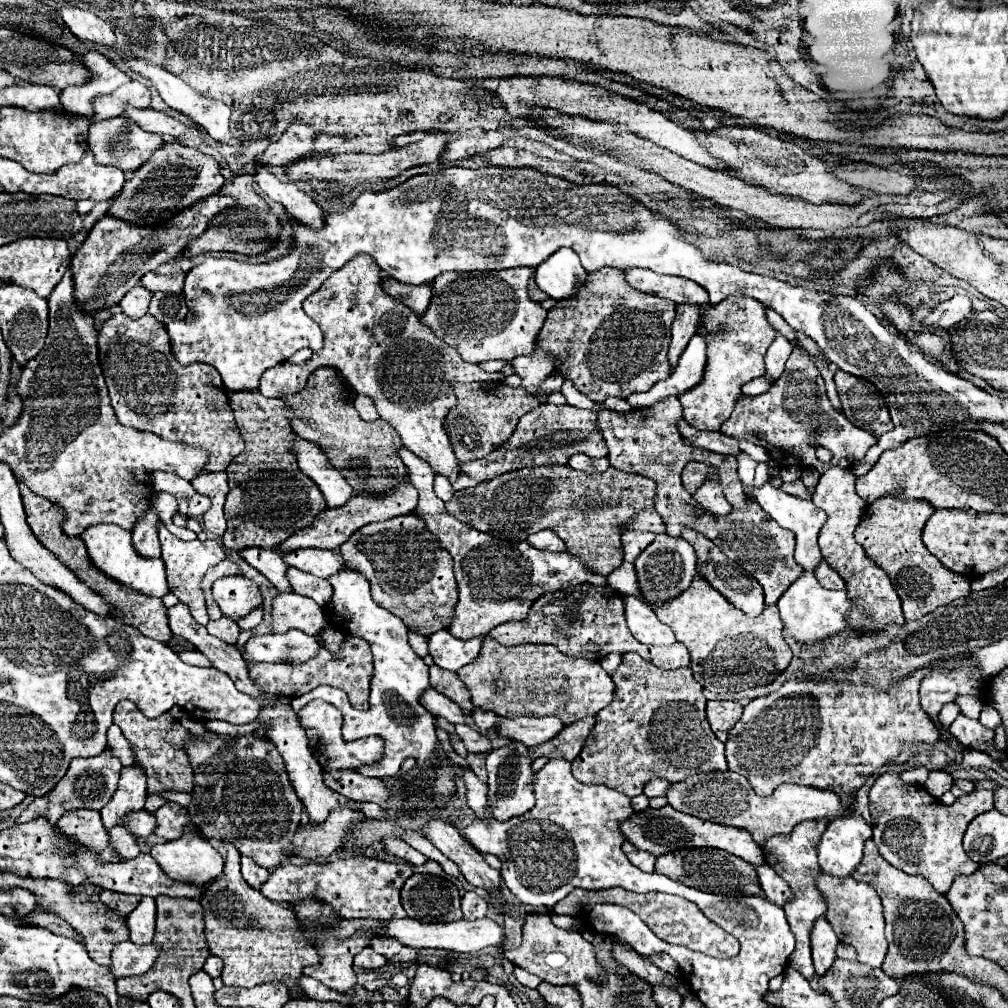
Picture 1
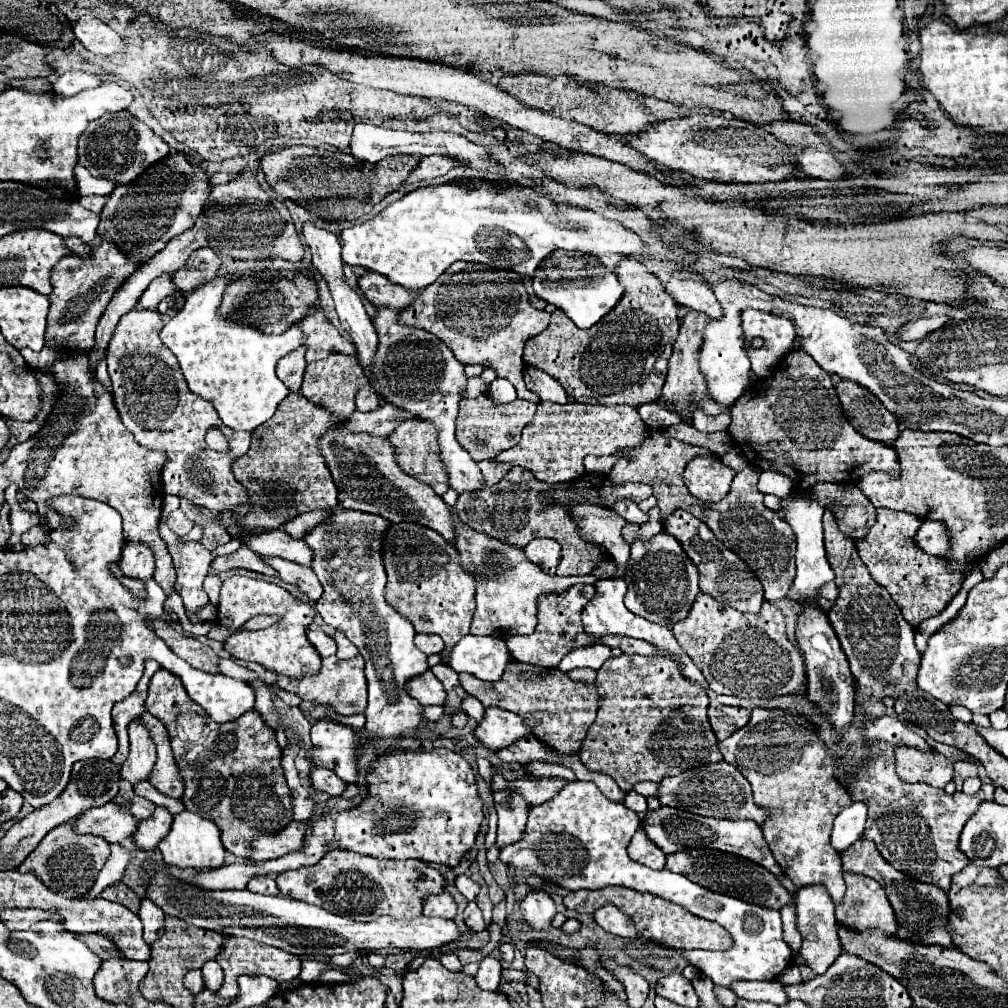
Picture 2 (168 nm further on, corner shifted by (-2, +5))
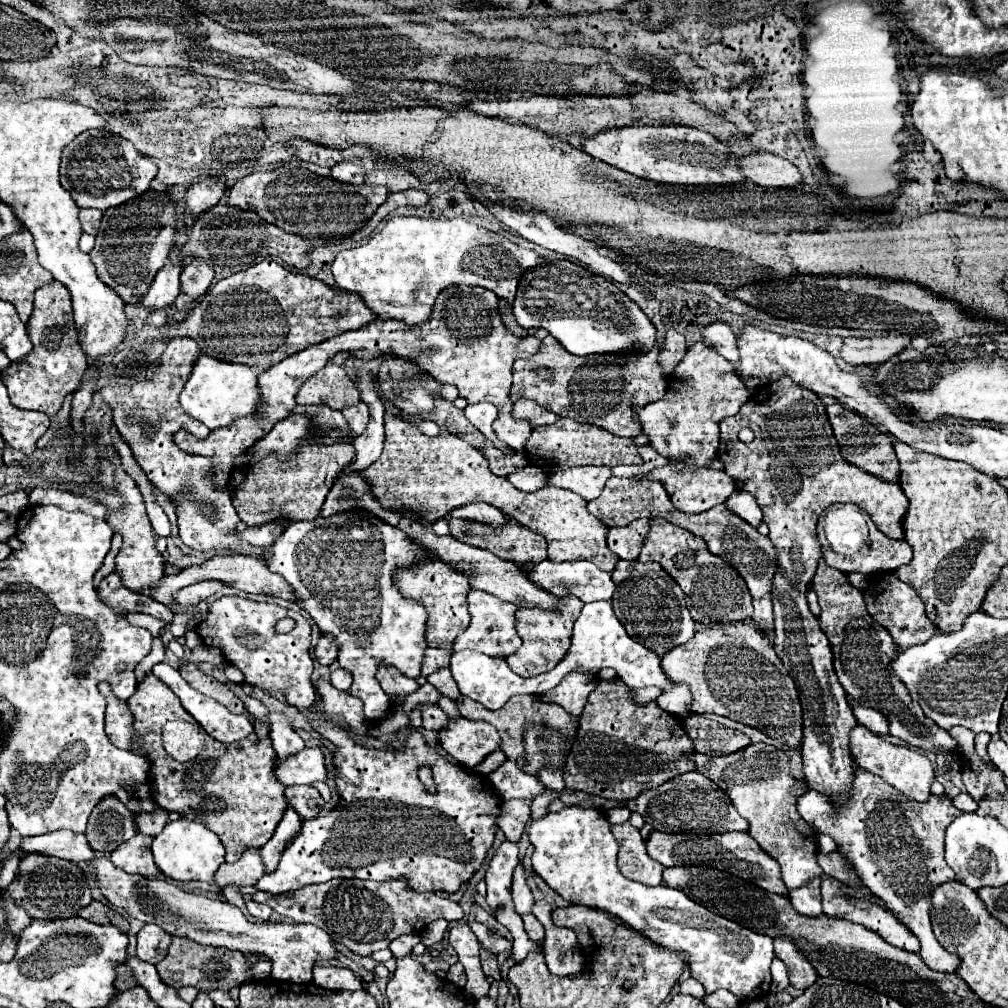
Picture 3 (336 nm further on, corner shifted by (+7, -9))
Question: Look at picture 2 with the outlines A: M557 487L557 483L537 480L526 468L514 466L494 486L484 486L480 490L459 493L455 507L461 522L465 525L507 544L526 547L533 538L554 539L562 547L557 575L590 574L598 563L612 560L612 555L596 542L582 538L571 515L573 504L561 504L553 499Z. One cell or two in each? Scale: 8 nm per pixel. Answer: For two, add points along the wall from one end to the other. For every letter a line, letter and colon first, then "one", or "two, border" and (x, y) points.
A: one

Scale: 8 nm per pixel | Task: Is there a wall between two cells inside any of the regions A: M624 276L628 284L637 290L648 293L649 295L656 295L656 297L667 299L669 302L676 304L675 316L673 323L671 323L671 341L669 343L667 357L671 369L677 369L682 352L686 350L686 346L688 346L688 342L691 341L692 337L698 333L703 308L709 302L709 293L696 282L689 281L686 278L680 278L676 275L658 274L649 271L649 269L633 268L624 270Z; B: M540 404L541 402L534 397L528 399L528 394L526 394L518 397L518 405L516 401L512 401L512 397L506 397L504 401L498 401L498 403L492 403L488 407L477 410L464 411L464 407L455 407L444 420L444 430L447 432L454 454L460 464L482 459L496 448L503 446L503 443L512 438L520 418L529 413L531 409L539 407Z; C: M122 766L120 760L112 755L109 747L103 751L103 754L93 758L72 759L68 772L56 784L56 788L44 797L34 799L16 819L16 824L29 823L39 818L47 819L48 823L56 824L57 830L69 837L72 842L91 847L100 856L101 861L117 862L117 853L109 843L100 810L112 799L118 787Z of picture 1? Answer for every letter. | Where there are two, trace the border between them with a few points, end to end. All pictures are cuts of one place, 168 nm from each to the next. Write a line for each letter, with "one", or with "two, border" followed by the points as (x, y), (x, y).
A: two, border (676, 305), (684, 303), (687, 305), (699, 305), (702, 308)
B: one
C: two, border (99, 812), (84, 808), (68, 810), (56, 823)

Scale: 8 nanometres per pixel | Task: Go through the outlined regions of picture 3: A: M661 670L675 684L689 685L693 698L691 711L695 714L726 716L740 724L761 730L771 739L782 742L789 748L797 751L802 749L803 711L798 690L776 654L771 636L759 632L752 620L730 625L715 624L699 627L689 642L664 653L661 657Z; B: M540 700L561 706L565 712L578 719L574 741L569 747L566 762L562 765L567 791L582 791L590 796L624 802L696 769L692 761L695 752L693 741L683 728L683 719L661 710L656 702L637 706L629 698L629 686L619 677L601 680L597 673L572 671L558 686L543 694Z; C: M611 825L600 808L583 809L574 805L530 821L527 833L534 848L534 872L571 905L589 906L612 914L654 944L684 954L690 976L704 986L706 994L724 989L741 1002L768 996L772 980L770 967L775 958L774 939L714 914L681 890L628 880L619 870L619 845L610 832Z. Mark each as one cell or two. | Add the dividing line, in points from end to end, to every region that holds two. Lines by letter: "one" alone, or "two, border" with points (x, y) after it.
A: one
B: two, border (600, 679), (588, 694), (579, 719)
C: one

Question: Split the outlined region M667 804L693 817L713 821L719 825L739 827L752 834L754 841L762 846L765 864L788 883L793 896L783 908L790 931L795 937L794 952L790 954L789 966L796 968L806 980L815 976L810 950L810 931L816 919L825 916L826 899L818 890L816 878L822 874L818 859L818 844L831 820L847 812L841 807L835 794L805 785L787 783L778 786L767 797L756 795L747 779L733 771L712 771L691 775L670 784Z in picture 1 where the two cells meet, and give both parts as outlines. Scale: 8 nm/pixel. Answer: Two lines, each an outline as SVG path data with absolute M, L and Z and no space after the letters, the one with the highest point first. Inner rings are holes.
M712 771L691 775L686 779L670 784L666 799L667 804L693 817L713 821L719 825L739 827L752 834L758 845L764 846L767 839L774 835L787 835L801 821L828 818L837 820L847 812L841 807L840 799L835 794L805 785L787 783L778 786L767 797L756 795L747 779L733 771Z
M828 818L818 820L801 821L792 828L791 833L787 835L774 835L770 837L762 846L765 856L765 864L772 867L778 876L788 883L793 896L783 908L788 920L790 931L795 937L794 952L790 954L789 966L796 968L806 980L811 982L815 976L812 954L810 950L810 931L816 919L825 916L827 911L826 899L818 890L816 878L822 874L818 859L818 844L826 830L827 825L831 822Z

